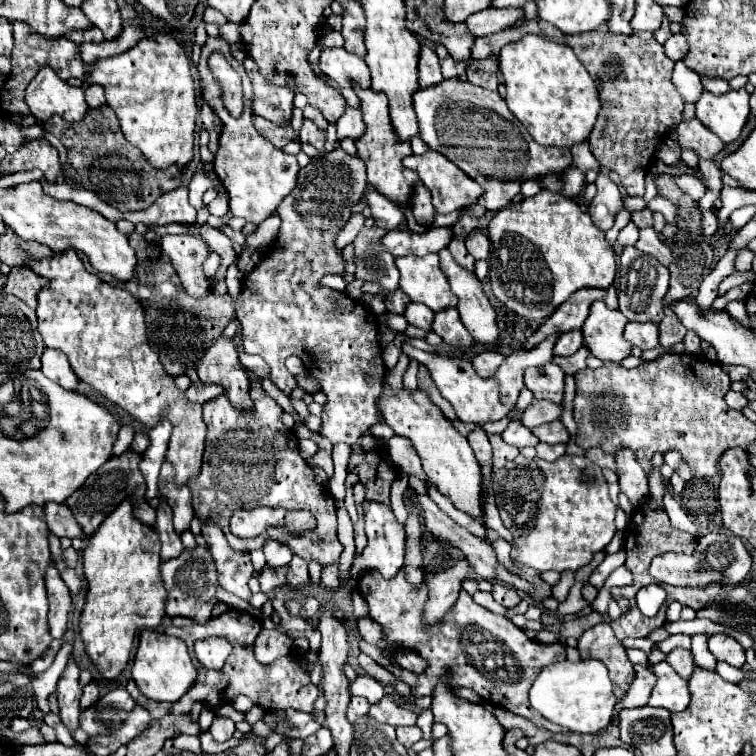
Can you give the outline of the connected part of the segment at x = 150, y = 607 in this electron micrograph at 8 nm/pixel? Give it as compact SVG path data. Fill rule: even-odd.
M123 500L87 540L83 550L87 600L79 618L79 636L103 680L115 682L129 662L135 634L145 628L155 630L165 618L167 590L159 572L159 548L157 532L133 516L129 500Z

